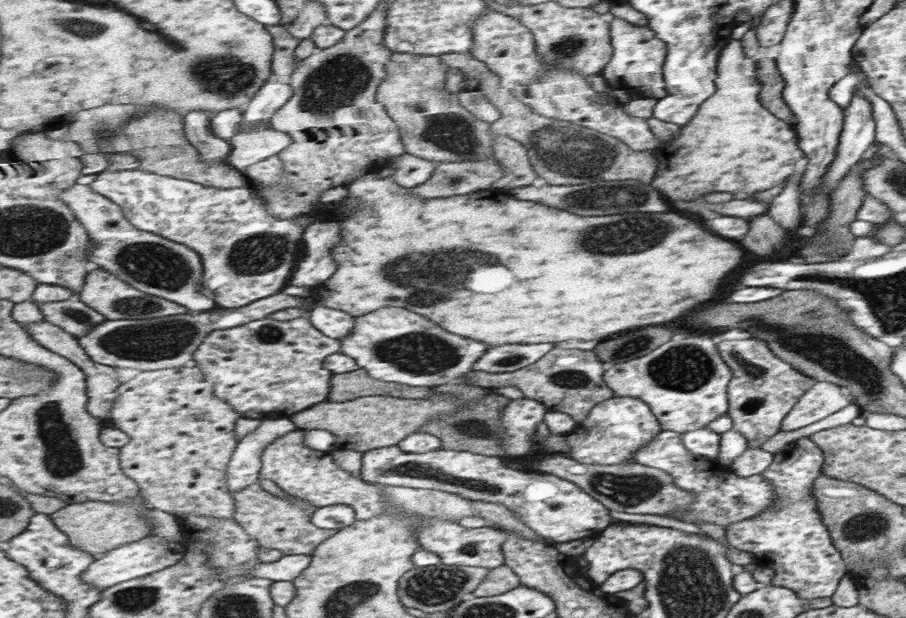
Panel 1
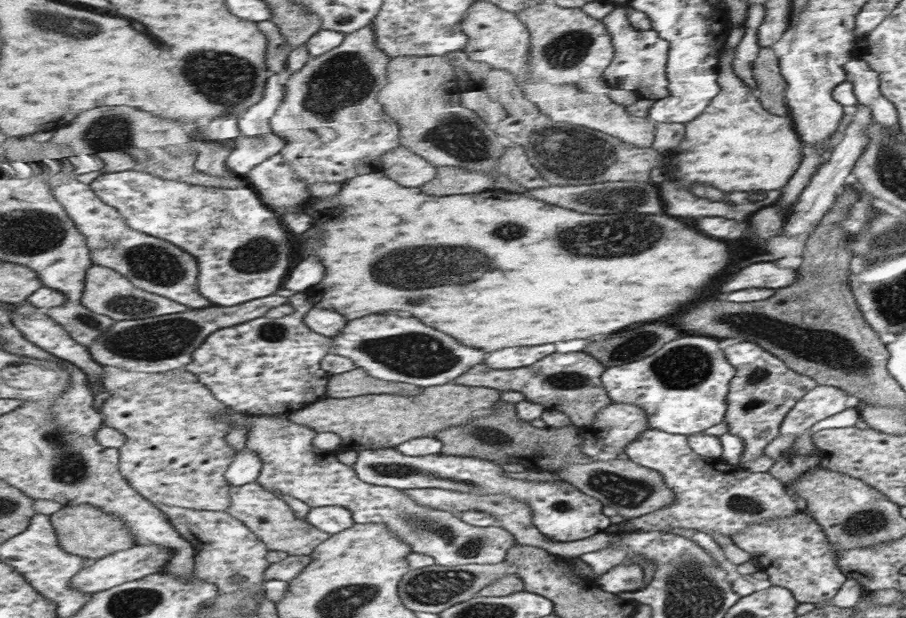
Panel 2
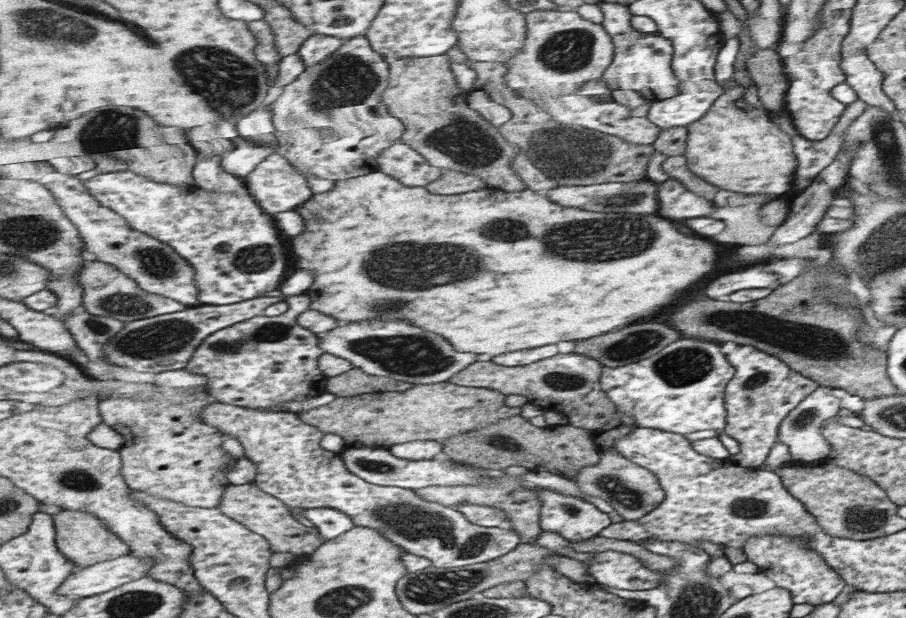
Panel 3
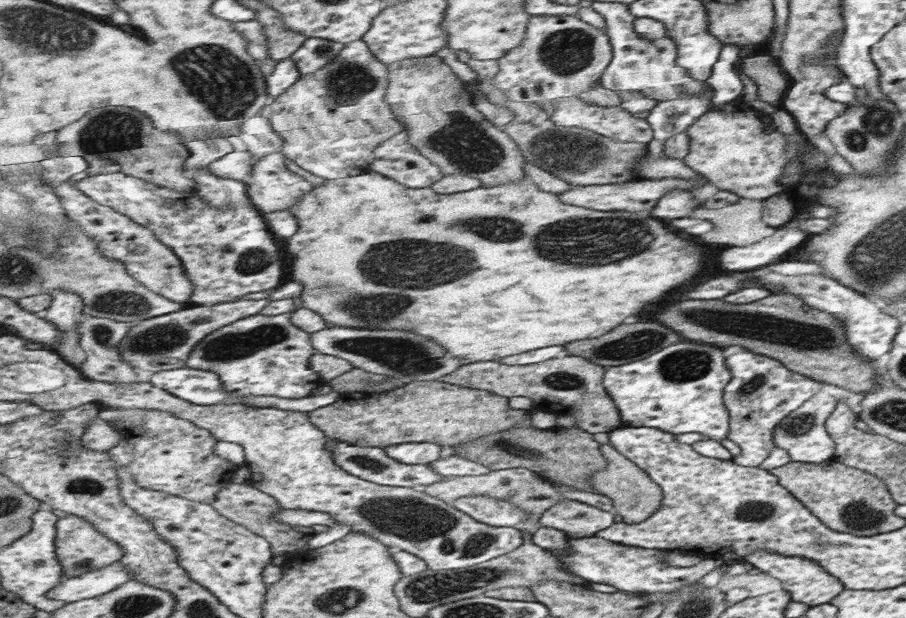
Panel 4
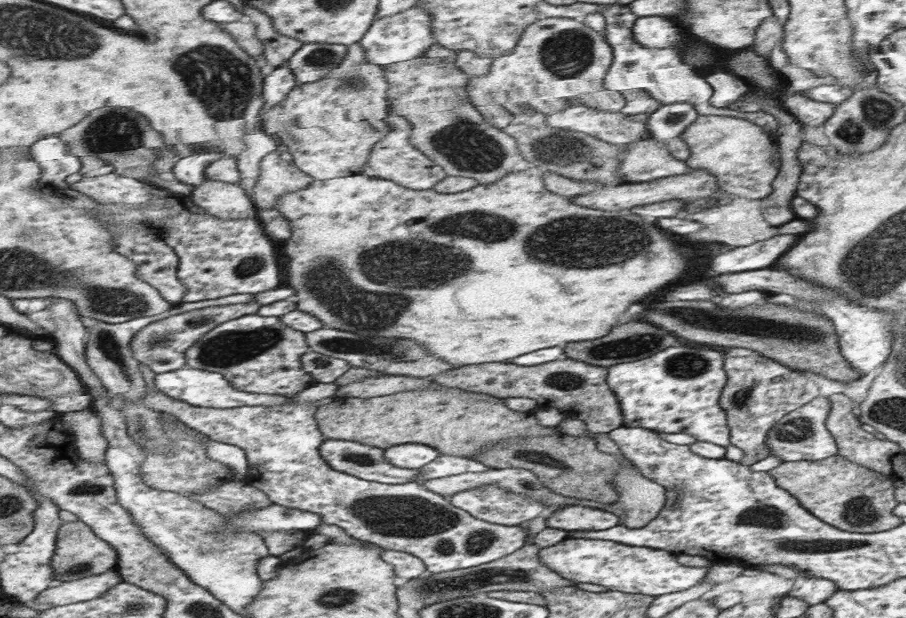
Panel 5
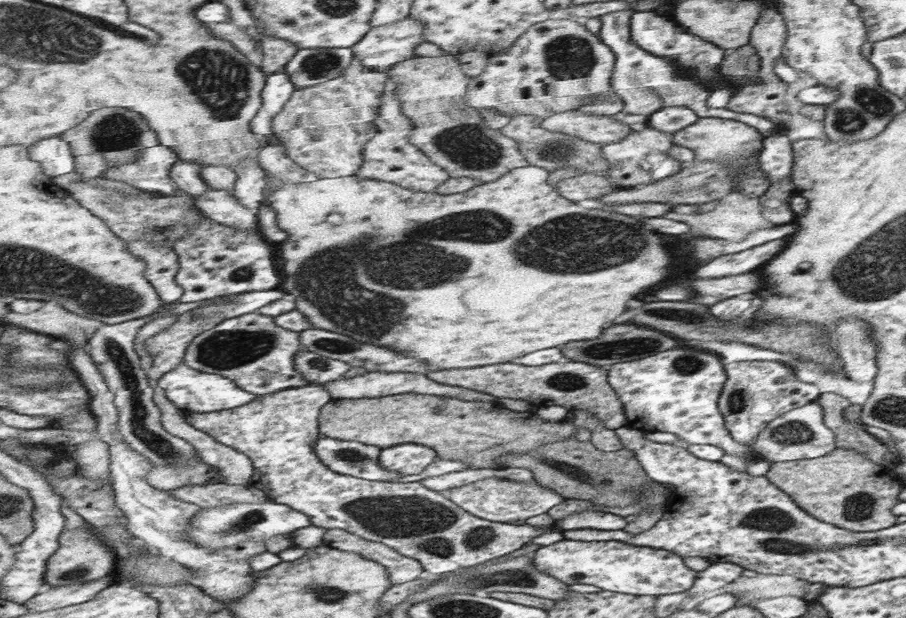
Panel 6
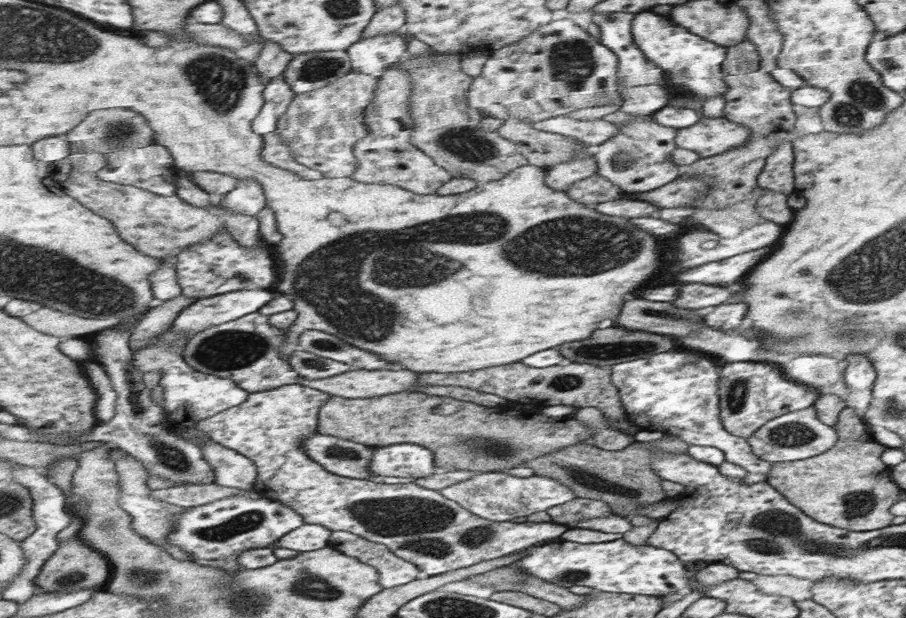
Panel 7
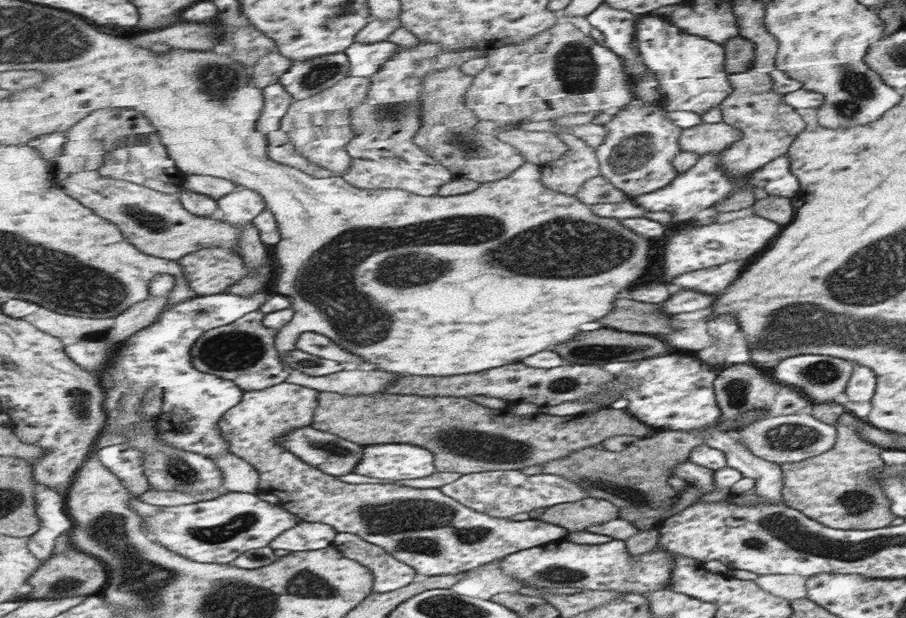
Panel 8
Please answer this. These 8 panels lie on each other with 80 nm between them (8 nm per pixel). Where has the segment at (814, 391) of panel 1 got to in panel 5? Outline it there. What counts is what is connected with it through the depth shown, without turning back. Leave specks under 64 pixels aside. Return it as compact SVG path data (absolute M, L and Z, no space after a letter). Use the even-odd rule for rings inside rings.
M818 396L810 403L803 404L795 411L783 415L773 427L767 431L766 446L769 454L774 454L785 462L801 460L823 460L835 455L837 445L830 431L823 426L825 416L829 416L830 401Z

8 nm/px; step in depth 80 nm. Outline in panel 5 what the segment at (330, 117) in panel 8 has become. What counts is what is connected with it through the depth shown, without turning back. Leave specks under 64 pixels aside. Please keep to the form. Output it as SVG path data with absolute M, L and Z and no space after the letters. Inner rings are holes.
M355 43L348 47L348 55L343 62L336 66L324 79L314 83L296 83L295 88L280 102L279 116L265 114L262 119L265 128L277 126L277 130L271 128L271 132L279 132L279 138L287 138L283 141L289 144L289 152L292 154L294 163L303 172L314 176L316 180L330 180L344 176L358 175L363 172L364 167L370 160L371 152L379 140L387 137L391 127L387 124L387 117L391 113L391 104L388 91L390 84L386 77L386 69L378 64L371 64L367 60L366 50L361 43ZM289 120L289 122L287 122ZM281 126L281 130L279 130ZM287 128L287 130L283 130ZM297 134L297 140L291 142L291 136ZM303 142L307 142L307 148L303 148Z

